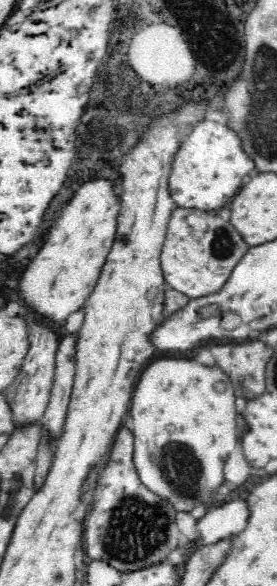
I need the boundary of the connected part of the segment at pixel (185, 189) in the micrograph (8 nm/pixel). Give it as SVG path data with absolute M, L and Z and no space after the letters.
M204 119L194 124L194 130L175 154L169 175L168 188L177 207L200 211L224 207L240 191L244 175L256 167L242 145L244 143L228 123Z

